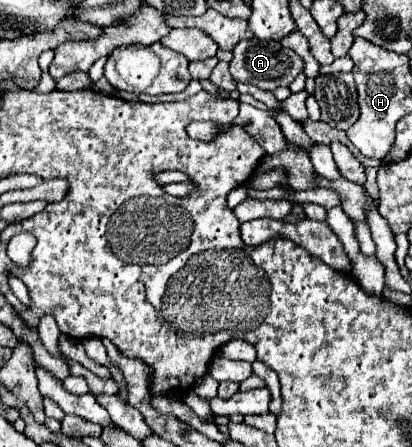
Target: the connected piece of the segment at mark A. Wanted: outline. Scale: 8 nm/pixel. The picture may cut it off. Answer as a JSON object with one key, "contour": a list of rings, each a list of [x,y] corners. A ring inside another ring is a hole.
{"contour":[[[256,38],[252,40],[242,40],[236,44],[236,48],[232,50],[234,58],[230,62],[230,72],[238,82],[246,82],[246,84],[254,84],[262,90],[276,90],[278,86],[290,86],[294,82],[294,78],[298,76],[298,72],[304,68],[304,62],[300,60],[298,54],[294,54],[292,50],[284,48],[280,42],[260,42]]]}

